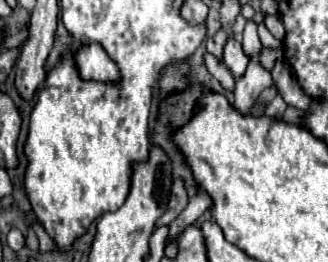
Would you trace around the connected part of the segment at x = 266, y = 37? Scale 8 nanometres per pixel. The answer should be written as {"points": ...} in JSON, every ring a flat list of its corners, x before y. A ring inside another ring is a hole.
{"points":[[264,19,258,23,258,35,260,35,260,41,262,41,262,45,264,45,264,47,270,47,270,49,280,47,280,41,278,41,278,39,274,39,274,37,272,37,272,33,266,29]]}

